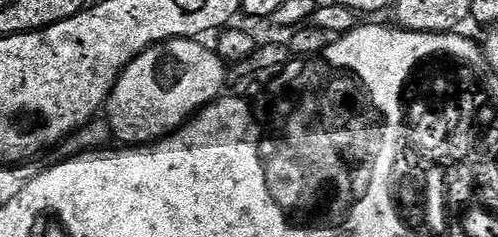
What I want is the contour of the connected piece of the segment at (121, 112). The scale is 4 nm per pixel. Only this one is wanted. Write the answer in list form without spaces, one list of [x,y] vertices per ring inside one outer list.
[[[173,38],[167,42],[157,42],[140,56],[136,56],[136,60],[128,64],[128,68],[124,68],[104,107],[104,118],[110,123],[113,137],[122,141],[119,143],[145,146],[159,142],[190,121],[199,110],[218,101],[228,86],[228,66],[211,47],[209,50],[200,43],[201,41],[192,38]]]

